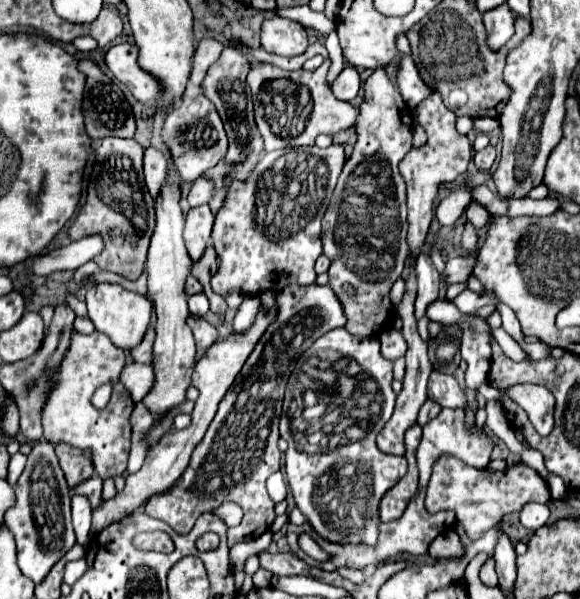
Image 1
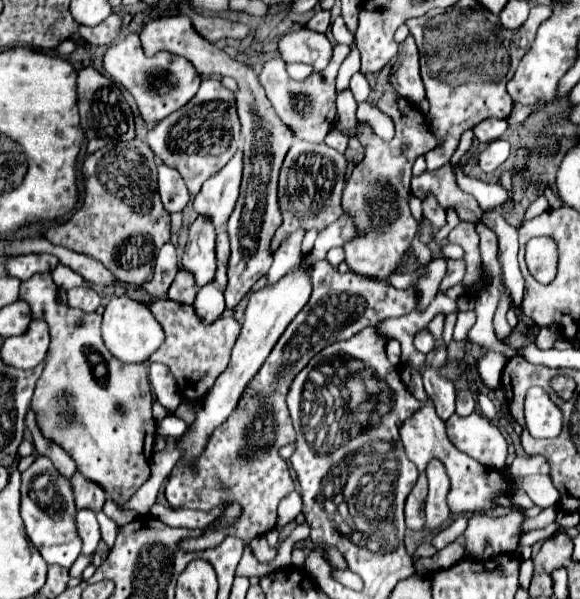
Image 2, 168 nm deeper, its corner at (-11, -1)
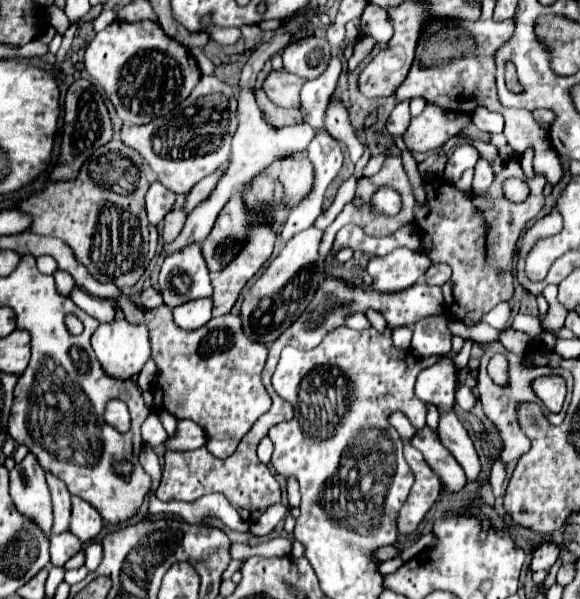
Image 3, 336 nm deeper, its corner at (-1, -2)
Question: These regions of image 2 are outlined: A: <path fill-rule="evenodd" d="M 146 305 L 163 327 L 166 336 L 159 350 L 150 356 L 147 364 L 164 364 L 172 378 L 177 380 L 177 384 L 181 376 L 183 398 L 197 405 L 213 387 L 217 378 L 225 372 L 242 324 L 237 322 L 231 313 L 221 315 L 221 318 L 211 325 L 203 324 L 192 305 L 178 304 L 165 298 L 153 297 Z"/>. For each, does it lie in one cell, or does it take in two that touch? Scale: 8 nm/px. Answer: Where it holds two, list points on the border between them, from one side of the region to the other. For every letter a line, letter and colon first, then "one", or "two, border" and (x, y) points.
A: one

